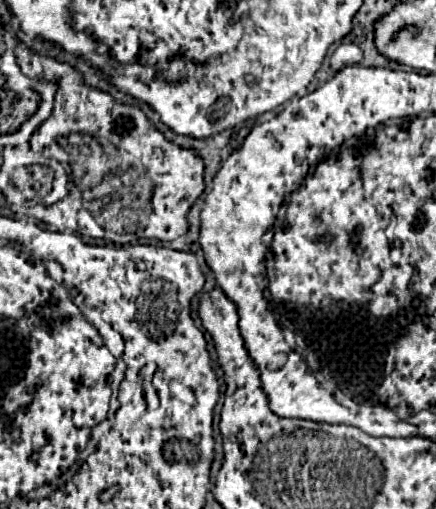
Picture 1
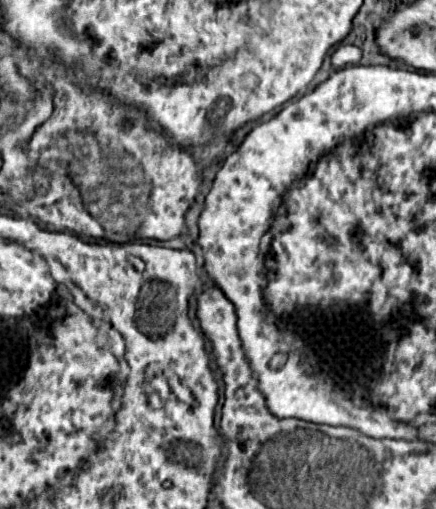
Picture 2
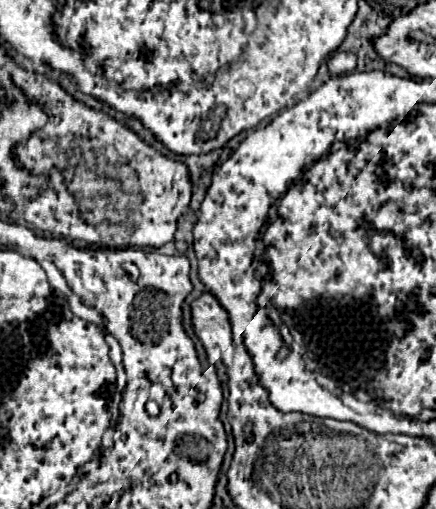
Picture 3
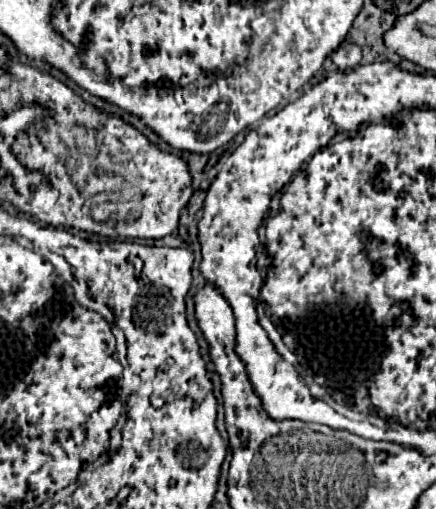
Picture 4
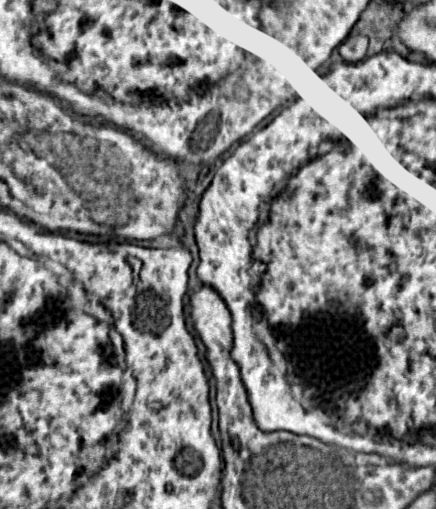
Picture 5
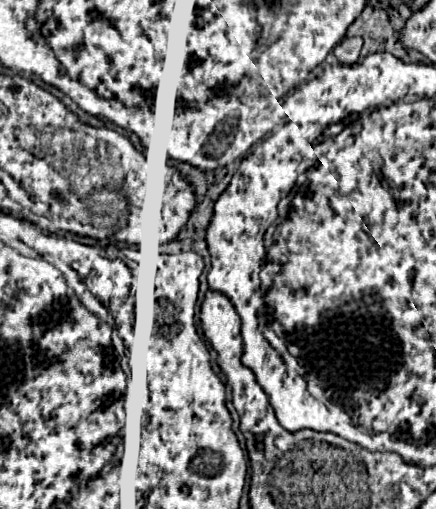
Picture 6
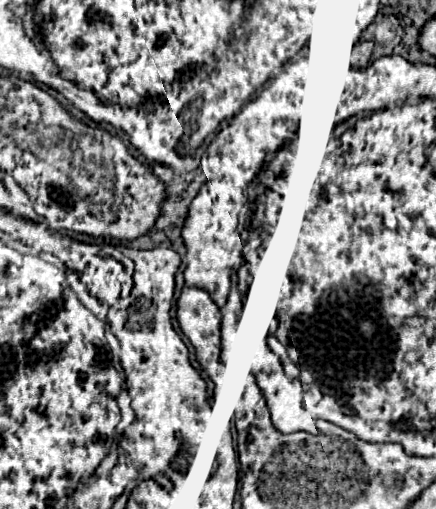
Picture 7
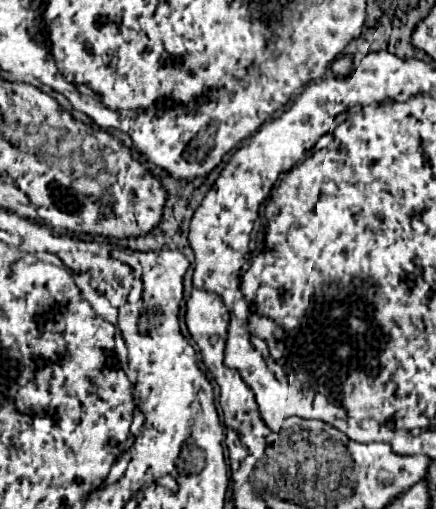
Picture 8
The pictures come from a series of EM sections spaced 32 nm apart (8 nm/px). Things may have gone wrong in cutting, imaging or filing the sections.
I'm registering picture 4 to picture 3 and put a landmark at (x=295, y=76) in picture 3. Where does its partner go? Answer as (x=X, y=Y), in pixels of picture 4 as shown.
(x=300, y=69)

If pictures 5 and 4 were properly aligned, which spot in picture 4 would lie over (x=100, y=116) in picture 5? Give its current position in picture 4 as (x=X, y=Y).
(x=108, y=107)

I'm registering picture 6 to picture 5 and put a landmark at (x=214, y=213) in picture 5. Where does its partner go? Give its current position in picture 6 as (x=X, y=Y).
(x=231, y=215)

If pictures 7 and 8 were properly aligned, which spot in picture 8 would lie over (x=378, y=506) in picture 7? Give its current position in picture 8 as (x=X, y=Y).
(x=370, y=503)

